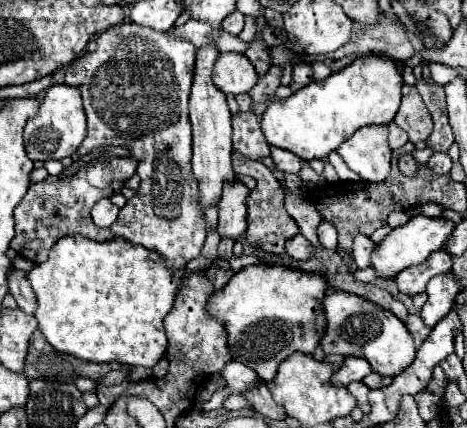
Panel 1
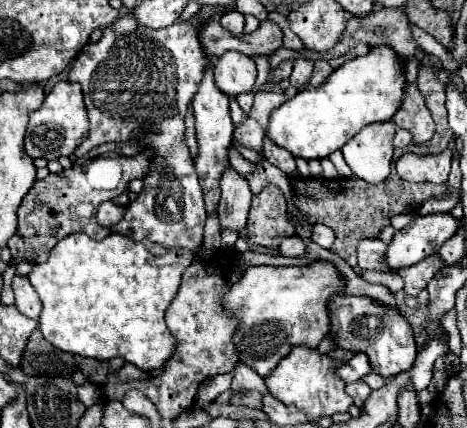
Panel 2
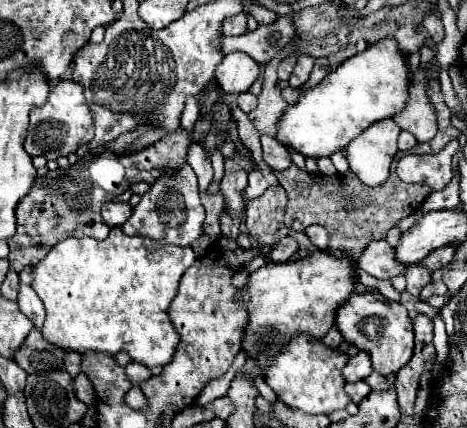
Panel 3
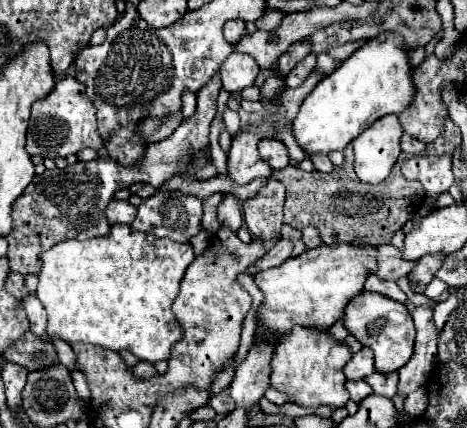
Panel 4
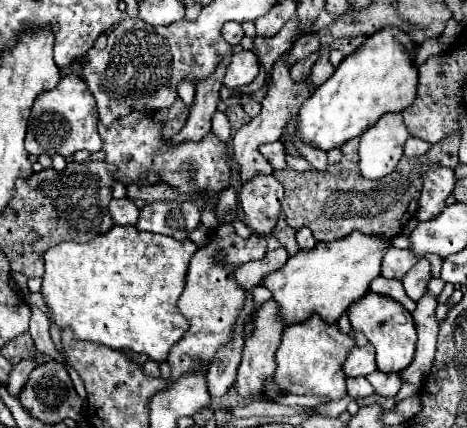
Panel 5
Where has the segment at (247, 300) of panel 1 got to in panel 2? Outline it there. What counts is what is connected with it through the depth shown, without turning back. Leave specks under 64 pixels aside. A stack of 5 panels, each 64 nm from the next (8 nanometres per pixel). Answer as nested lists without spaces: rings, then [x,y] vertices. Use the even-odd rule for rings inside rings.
[[[330,262],[310,266],[250,266],[220,298],[226,312],[238,318],[234,348],[242,364],[266,378],[294,346],[316,348],[330,332],[326,302],[340,292],[344,278]]]

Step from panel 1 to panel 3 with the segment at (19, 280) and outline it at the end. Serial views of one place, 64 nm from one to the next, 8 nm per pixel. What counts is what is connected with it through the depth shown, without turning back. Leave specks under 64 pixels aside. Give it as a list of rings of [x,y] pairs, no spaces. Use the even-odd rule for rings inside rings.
[[[20,284],[18,288],[18,306],[20,306],[20,312],[26,314],[34,322],[34,326],[40,330],[44,322],[44,304],[28,284]]]

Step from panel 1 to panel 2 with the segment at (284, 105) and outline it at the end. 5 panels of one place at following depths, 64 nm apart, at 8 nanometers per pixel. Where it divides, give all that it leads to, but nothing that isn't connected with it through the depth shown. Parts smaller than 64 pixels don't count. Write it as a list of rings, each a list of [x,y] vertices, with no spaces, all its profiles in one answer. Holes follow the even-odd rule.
[[[372,48],[366,56],[344,62],[320,86],[308,86],[268,118],[268,138],[298,158],[326,158],[372,122],[388,122],[398,112],[406,88],[404,64],[392,48]]]

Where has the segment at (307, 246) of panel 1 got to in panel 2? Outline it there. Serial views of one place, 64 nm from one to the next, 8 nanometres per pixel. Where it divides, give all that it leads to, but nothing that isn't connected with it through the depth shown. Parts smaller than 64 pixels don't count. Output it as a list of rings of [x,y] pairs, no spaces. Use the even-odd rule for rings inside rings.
[[[300,236],[284,238],[278,252],[280,252],[282,256],[296,256],[296,258],[300,258],[300,256],[304,256],[304,252],[306,252],[306,242],[304,242],[304,238],[300,238]]]

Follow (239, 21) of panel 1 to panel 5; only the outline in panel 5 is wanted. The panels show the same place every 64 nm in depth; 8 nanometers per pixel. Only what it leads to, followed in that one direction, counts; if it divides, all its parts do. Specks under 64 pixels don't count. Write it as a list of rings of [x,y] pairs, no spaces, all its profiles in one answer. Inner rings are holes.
[[[226,22],[224,28],[222,28],[222,36],[224,36],[224,40],[226,40],[228,44],[238,46],[240,40],[244,38],[244,30],[242,30],[242,26],[240,26],[238,22]]]

